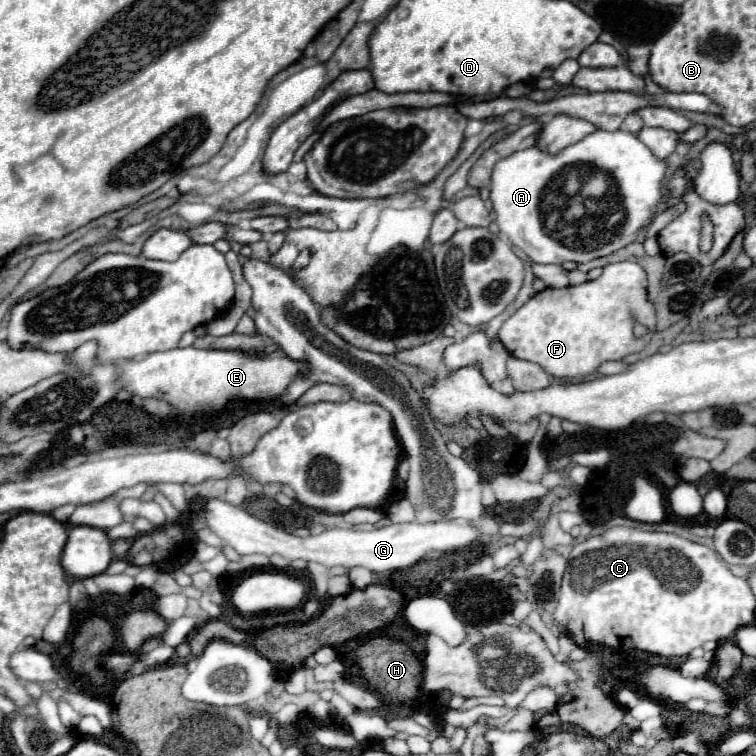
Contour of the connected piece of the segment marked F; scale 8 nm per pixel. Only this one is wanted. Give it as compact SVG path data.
M621 261L607 265L595 281L535 293L501 325L497 335L513 357L541 365L557 379L581 379L605 361L641 351L653 333L655 309L647 299L645 271L635 261Z

